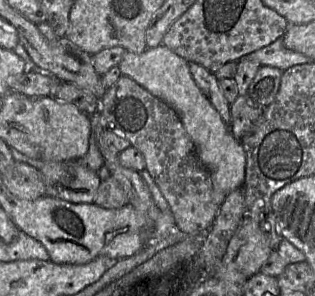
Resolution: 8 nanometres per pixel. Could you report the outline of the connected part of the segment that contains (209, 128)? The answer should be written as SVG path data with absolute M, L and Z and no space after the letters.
M159 45L140 54L126 51L118 67L122 75L136 81L177 113L199 160L211 174L217 205L220 206L229 193L243 187L246 157L242 142L235 139L229 126L198 88L187 60Z

